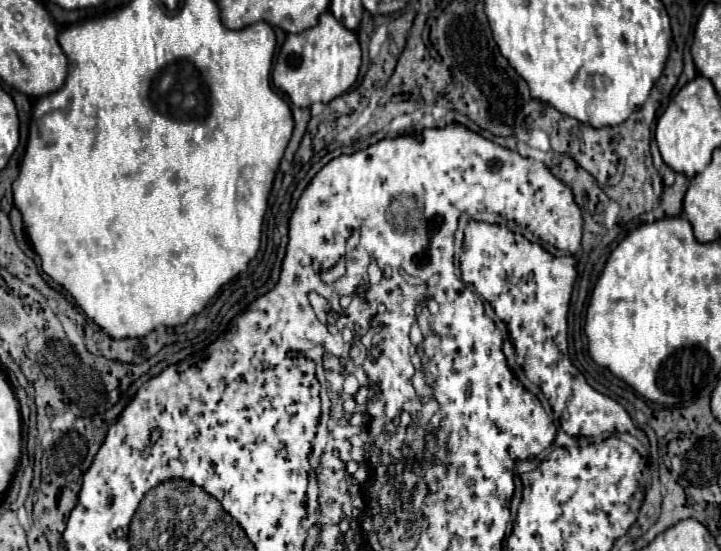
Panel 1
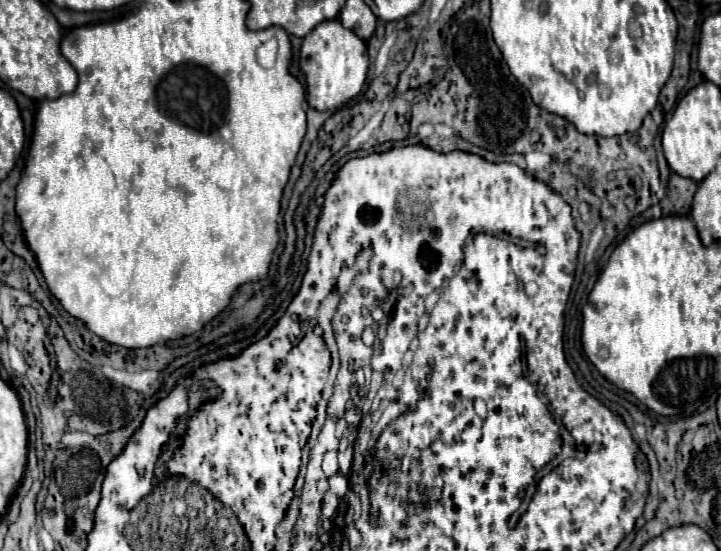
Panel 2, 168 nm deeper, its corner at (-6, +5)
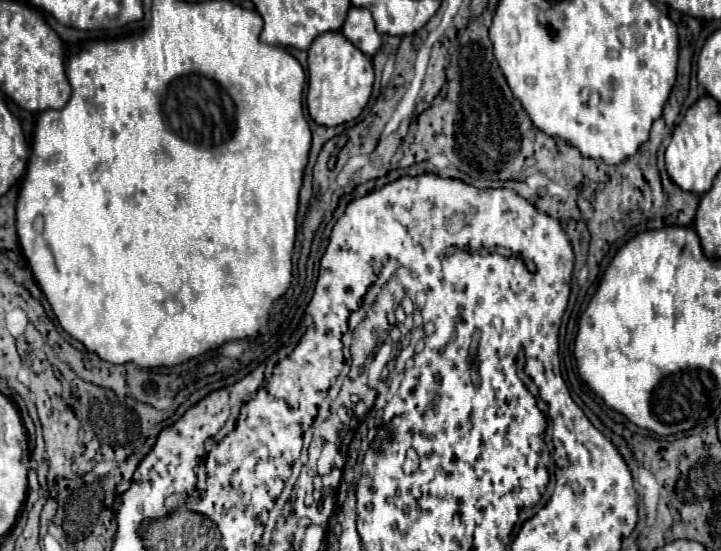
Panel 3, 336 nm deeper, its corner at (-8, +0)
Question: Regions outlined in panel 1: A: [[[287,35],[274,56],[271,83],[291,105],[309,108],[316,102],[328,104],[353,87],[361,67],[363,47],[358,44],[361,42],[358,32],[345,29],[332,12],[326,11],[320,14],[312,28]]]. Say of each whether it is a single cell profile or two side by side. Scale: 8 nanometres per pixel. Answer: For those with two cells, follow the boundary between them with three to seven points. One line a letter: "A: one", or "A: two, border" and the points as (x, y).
A: one

